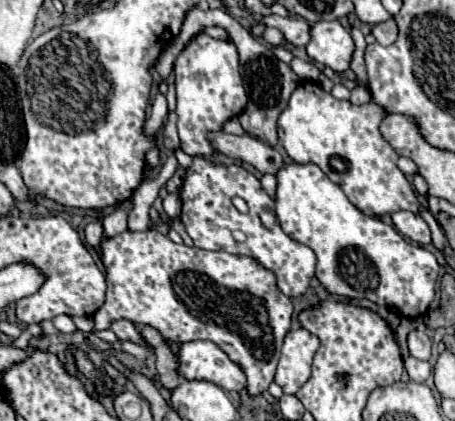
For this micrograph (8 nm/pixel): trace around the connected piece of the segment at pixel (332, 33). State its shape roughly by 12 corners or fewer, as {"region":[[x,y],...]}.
{"region":[[316,22],[306,52],[336,72],[348,70],[354,40],[340,22]]}

